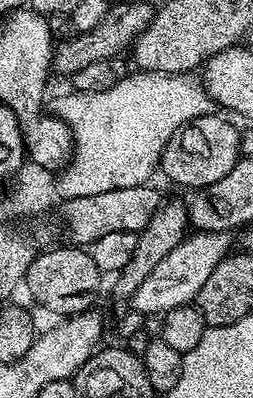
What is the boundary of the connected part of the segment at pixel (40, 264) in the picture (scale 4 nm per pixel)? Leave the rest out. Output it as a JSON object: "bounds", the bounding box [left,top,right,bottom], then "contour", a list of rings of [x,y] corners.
{"bounds":[24,245,103,317],"contour":[[[64,245],[42,250],[31,261],[25,274],[24,290],[29,290],[29,295],[41,307],[54,311],[57,317],[77,315],[81,311],[90,310],[101,291],[103,273],[89,256],[88,250],[81,245]]]}

